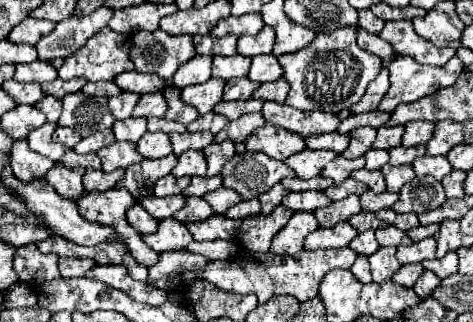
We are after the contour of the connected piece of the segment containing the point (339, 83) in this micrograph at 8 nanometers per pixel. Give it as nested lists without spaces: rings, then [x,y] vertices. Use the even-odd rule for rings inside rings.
[[[348,27],[320,33],[308,47],[296,53],[280,55],[278,61],[284,69],[284,79],[290,83],[286,103],[300,111],[340,113],[342,109],[348,109],[362,99],[366,85],[382,69],[382,63],[376,55],[356,45],[356,29]]]

